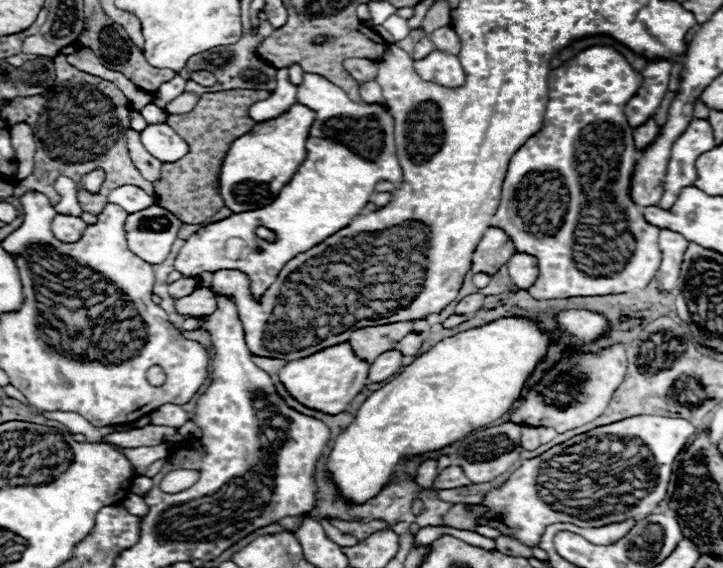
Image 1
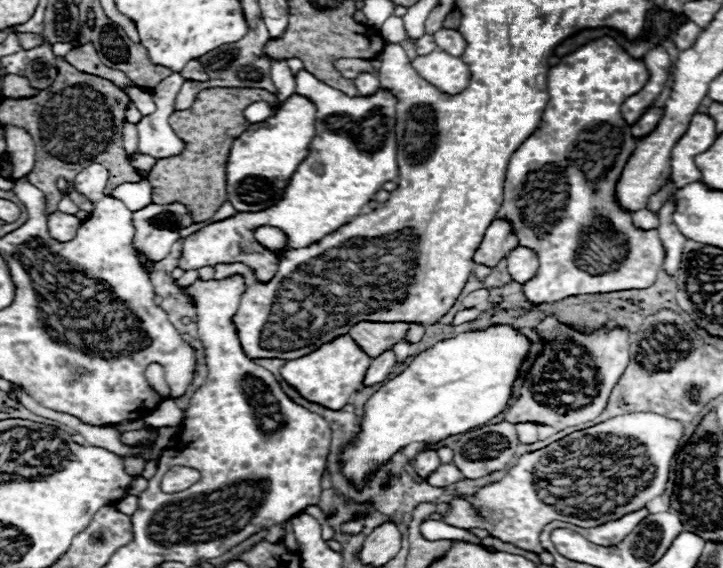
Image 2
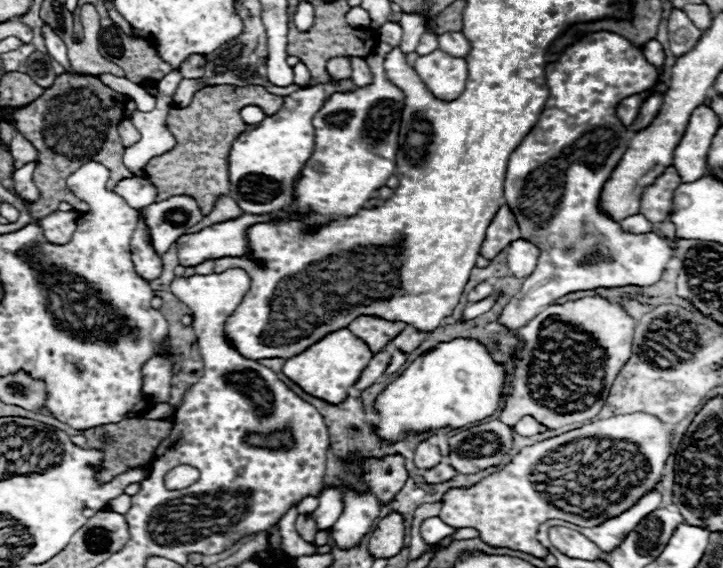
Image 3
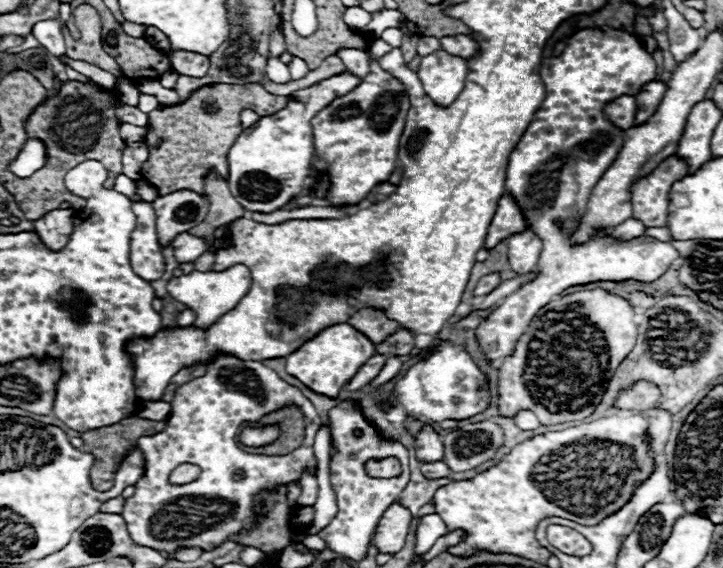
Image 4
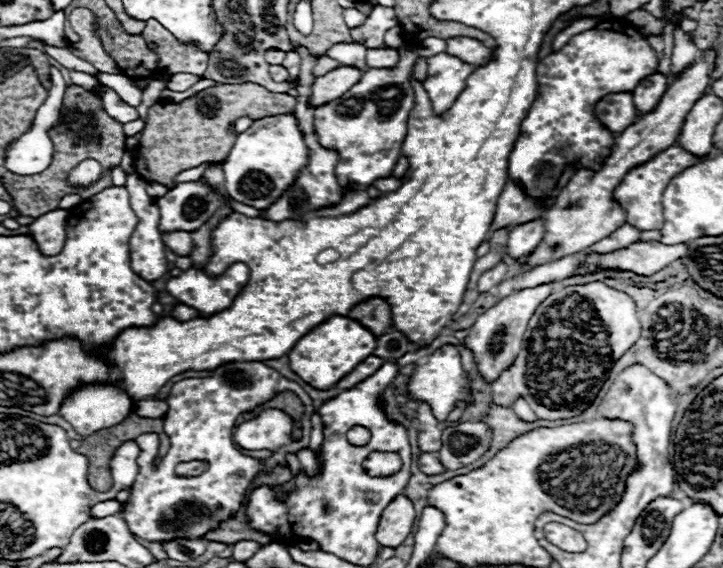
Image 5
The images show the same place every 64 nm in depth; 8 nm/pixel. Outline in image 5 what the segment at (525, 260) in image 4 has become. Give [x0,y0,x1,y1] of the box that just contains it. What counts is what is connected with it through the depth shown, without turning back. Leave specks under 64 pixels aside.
[508,218,544,260]

